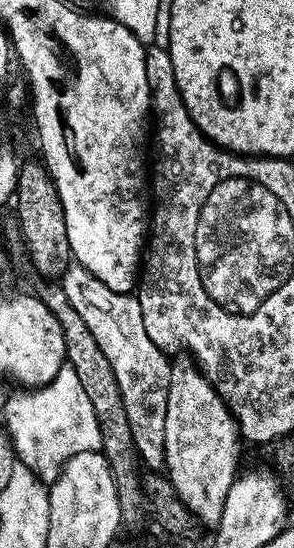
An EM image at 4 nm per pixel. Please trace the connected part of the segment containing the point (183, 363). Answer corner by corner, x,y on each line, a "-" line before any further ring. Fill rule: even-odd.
181,356
172,367
167,392
165,470
173,491
187,504
198,523
213,528
223,515
224,501
239,474
237,457
241,454
243,439
233,413
196,365
188,357

